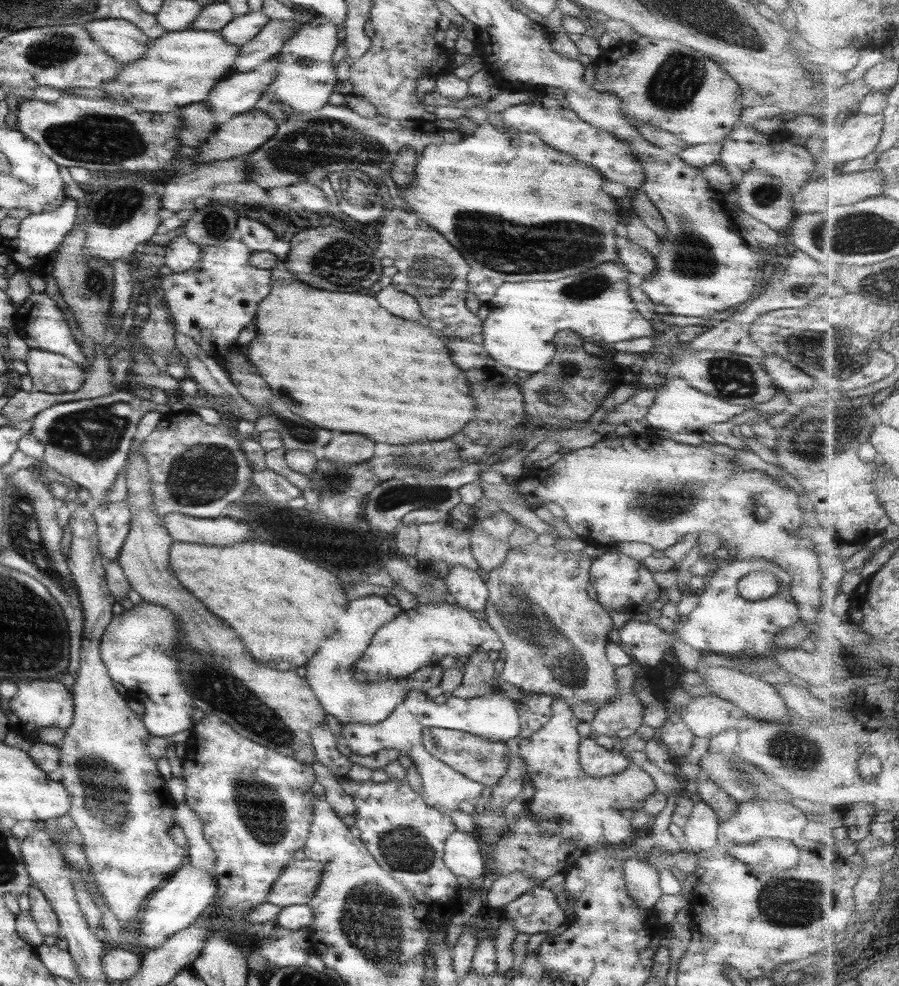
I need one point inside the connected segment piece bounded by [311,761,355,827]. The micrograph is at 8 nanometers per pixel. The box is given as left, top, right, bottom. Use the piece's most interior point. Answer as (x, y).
(341, 804)

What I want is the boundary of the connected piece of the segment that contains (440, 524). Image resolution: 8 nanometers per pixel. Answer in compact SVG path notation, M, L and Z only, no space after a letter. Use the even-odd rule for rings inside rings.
M444 515L433 524L417 525L418 543L414 557L419 565L417 568L422 570L435 579L444 579L452 566L463 566L469 570L479 571L475 559L470 553L470 531L469 526L458 523L449 516Z

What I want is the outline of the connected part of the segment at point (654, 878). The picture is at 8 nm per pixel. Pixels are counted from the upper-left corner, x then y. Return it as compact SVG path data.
M629 858L622 862L623 884L625 884L625 892L631 900L637 901L642 909L652 910L653 905L661 896L658 888L658 872L655 867L645 860Z

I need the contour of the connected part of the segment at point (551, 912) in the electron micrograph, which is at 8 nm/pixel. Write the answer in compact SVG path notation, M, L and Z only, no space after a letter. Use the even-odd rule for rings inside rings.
M533 887L502 907L506 919L519 934L556 933L569 910L561 910L553 892Z

